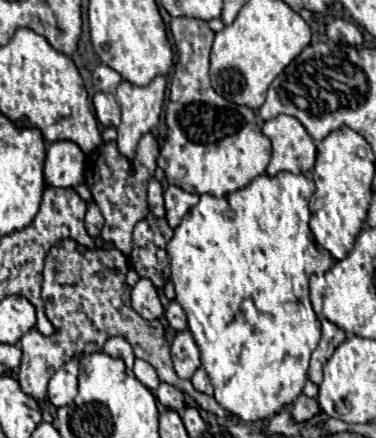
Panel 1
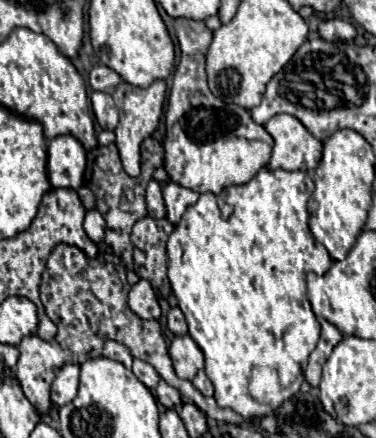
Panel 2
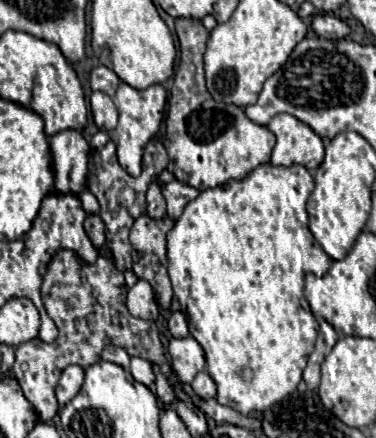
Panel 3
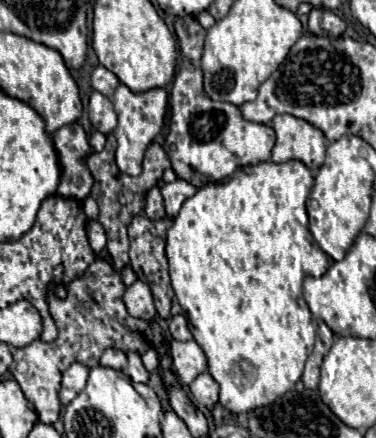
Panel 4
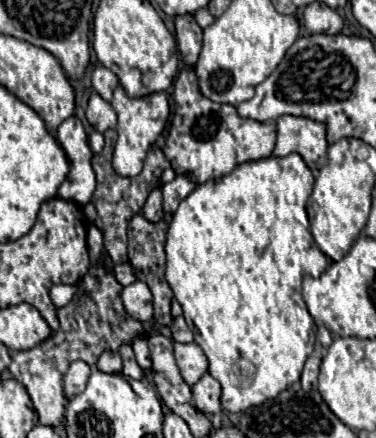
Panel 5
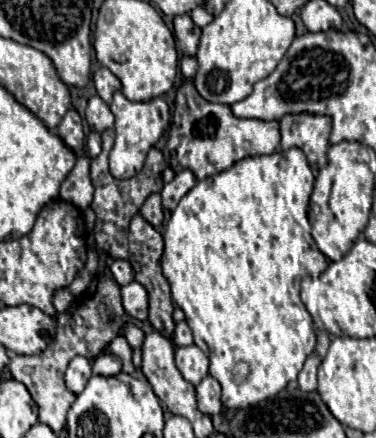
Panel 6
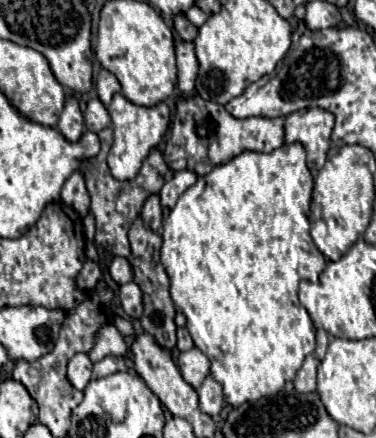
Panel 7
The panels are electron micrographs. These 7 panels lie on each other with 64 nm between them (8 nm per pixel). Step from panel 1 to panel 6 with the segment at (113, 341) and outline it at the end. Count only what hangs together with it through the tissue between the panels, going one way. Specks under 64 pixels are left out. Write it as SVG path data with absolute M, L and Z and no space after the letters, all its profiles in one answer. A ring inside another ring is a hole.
M102 354L92 362L92 372L98 376L116 376L122 370L122 362L114 354Z

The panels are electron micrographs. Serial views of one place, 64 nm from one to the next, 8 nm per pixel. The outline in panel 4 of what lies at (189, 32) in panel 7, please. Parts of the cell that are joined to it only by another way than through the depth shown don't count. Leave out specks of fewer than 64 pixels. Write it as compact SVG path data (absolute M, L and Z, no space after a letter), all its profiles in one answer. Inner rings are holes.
M194 16L176 18L176 36L180 44L180 54L184 58L182 68L176 74L174 88L170 94L170 130L164 142L164 150L172 162L178 178L188 180L196 188L204 184L224 180L242 168L244 164L258 164L260 160L270 160L276 134L272 126L256 124L240 116L240 108L228 102L214 102L204 94L200 56L204 50L206 30Z

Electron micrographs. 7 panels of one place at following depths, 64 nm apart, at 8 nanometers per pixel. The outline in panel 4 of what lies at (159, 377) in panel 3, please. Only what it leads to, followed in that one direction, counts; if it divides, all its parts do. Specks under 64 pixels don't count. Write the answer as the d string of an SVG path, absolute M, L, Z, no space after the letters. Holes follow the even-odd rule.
M148 348L144 354L140 354L140 358L142 358L142 364L146 366L148 372L158 372L160 364L158 364L158 356L156 356L154 348Z

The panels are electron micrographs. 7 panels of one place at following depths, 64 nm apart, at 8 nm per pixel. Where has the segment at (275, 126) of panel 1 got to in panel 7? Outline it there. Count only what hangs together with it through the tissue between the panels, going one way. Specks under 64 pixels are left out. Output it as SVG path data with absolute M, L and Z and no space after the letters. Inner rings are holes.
M304 108L286 116L286 140L300 142L304 146L306 162L312 176L316 176L326 162L332 128L334 114L322 108Z

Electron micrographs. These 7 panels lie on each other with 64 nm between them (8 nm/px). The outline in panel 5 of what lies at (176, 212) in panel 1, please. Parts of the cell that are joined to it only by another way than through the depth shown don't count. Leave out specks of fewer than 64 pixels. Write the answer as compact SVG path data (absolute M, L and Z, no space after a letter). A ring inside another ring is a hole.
M178 174L172 182L164 184L164 186L162 186L164 210L172 214L172 212L178 208L180 200L184 200L184 198L194 190L194 188L196 188L196 184L194 184L188 176L184 176L184 174Z

